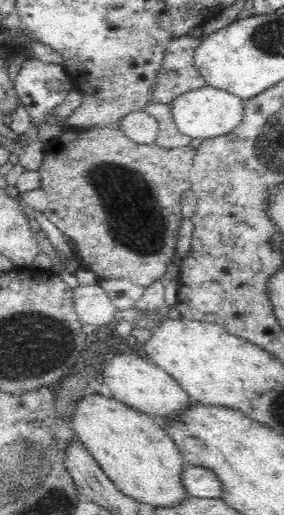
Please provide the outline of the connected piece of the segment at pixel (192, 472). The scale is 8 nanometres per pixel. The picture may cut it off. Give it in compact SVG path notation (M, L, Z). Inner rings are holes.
M186 466L181 473L182 487L190 497L216 499L222 493L222 484L213 471L196 467Z

